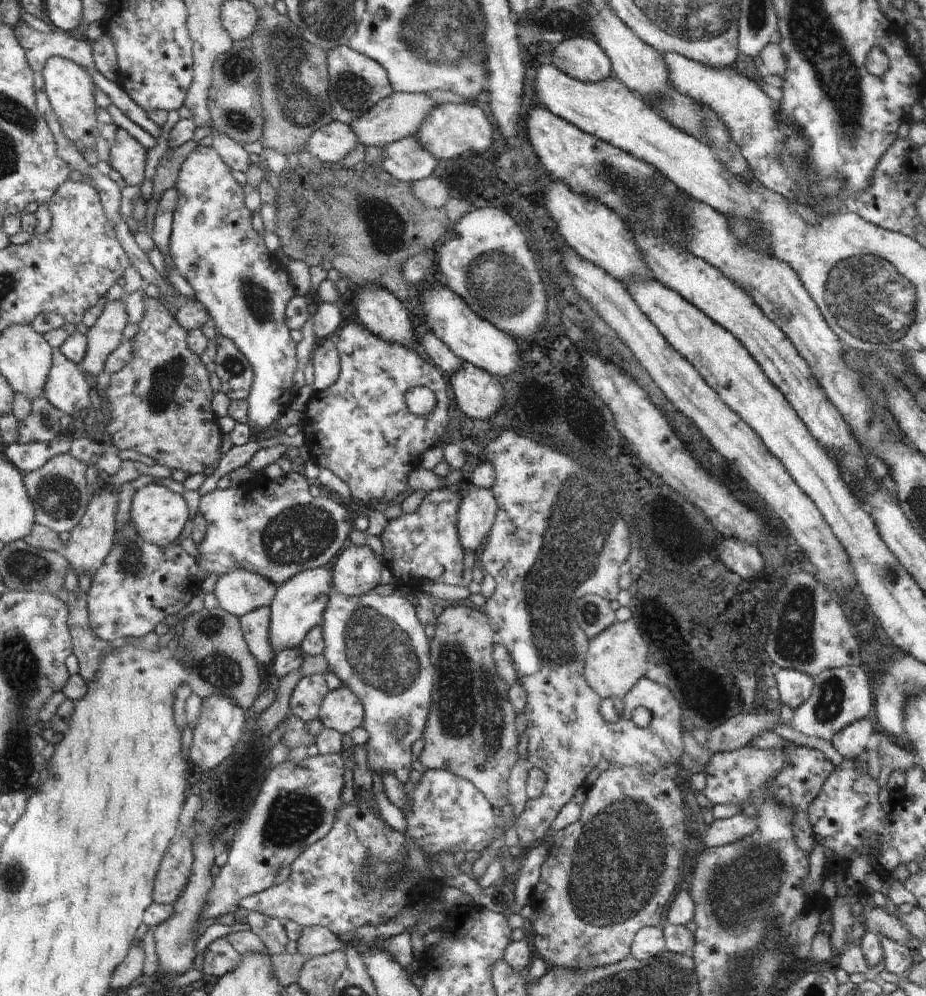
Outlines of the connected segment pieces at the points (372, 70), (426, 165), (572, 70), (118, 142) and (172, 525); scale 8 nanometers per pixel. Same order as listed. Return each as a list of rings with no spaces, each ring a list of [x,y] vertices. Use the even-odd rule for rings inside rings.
[[[344,45],[328,49],[325,53],[330,81],[329,95],[336,121],[349,125],[355,118],[370,110],[370,107],[393,93],[387,72],[375,60]]]
[[[412,135],[383,146],[382,154],[380,167],[407,183],[430,177],[438,164],[438,160],[425,151]]]
[[[572,37],[559,42],[557,45],[552,44],[552,50],[552,64],[563,73],[583,83],[595,83],[613,76],[610,59],[594,38]]]
[[[118,128],[115,141],[110,144],[109,165],[130,186],[141,186],[148,150],[125,129]]]
[[[153,482],[135,492],[131,503],[130,516],[130,522],[142,537],[142,540],[165,548],[179,541],[188,531],[186,520],[188,520],[190,512],[188,512],[188,506],[181,494]]]

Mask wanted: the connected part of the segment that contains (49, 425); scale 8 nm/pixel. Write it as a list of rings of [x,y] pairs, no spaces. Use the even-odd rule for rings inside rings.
[[[46,397],[32,399],[30,414],[18,422],[18,445],[46,443],[61,436],[63,431],[60,426],[60,418],[62,416],[63,412],[52,406]]]

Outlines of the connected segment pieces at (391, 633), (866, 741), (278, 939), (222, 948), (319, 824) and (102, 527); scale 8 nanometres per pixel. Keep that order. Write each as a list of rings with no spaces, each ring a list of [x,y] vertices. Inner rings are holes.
[[[370,591],[369,593],[361,594],[355,597],[347,597],[340,593],[330,593],[327,598],[326,608],[322,613],[321,629],[324,639],[323,655],[325,656],[329,672],[334,672],[334,674],[340,678],[342,686],[348,687],[359,698],[359,702],[362,703],[363,721],[361,726],[369,734],[368,740],[363,745],[363,748],[367,750],[367,764],[369,765],[369,768],[381,777],[384,772],[392,772],[392,774],[394,774],[399,781],[407,782],[408,776],[410,776],[410,772],[413,770],[411,762],[414,756],[412,754],[411,745],[414,744],[418,738],[422,738],[422,735],[424,734],[431,707],[431,690],[434,686],[434,667],[433,662],[429,657],[429,640],[426,637],[426,633],[424,633],[423,624],[418,620],[416,611],[414,610],[413,600],[408,596],[403,596],[399,592],[396,592],[393,595],[382,596],[376,594],[376,591]],[[398,719],[404,719],[409,726],[409,731],[403,737],[395,737],[392,733],[390,733],[393,729],[393,724]]]
[[[866,718],[845,726],[831,738],[830,742],[844,759],[850,760],[856,759],[864,749],[868,749],[873,738],[874,724]]]
[[[250,911],[247,918],[250,930],[264,943],[269,955],[286,952],[289,938],[278,919],[254,911]]]
[[[219,937],[208,944],[203,951],[204,964],[202,972],[221,977],[232,972],[240,962],[240,953],[232,948],[226,937]]]
[[[316,754],[307,756],[301,761],[285,759],[284,762],[271,768],[260,788],[254,806],[243,818],[240,827],[234,834],[233,842],[228,846],[226,863],[220,867],[220,873],[213,877],[213,887],[206,895],[206,902],[197,920],[197,934],[202,936],[208,926],[216,922],[221,914],[235,912],[242,898],[262,892],[274,885],[274,878],[283,866],[292,862],[305,850],[324,838],[333,827],[335,814],[341,807],[340,795],[344,784],[344,761],[340,754]]]
[[[102,486],[91,494],[86,512],[82,520],[70,531],[69,541],[66,543],[64,558],[72,564],[74,570],[80,574],[93,574],[103,565],[106,555],[110,552],[117,532],[115,516],[117,512],[117,493],[108,486]]]

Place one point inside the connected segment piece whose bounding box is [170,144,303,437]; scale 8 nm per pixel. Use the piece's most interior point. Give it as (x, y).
(244, 288)

